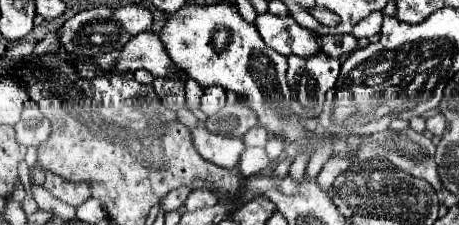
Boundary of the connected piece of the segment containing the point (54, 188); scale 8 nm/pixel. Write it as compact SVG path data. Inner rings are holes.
M48 173L46 175L46 189L60 201L72 205L72 207L78 207L82 205L88 197L90 197L90 189L86 183L70 183L54 173Z

